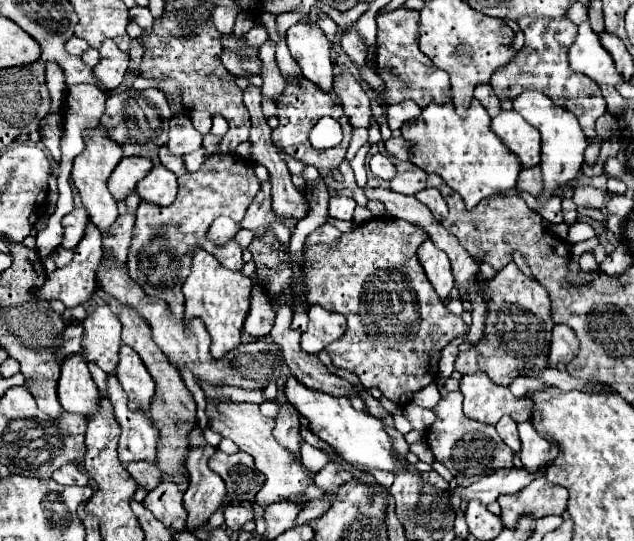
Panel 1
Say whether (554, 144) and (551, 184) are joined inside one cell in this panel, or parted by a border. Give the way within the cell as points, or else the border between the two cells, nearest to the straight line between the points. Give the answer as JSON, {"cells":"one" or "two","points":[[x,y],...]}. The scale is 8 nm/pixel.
{"cells":"one","points":[[551,164]]}

